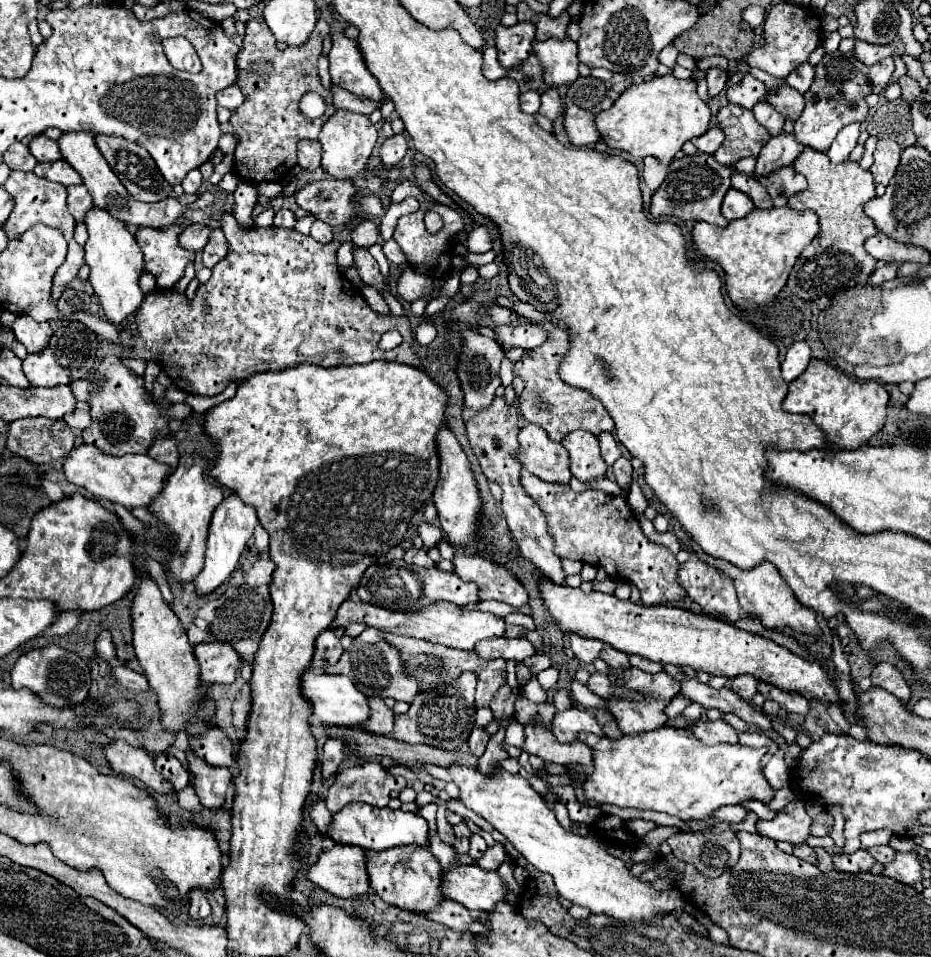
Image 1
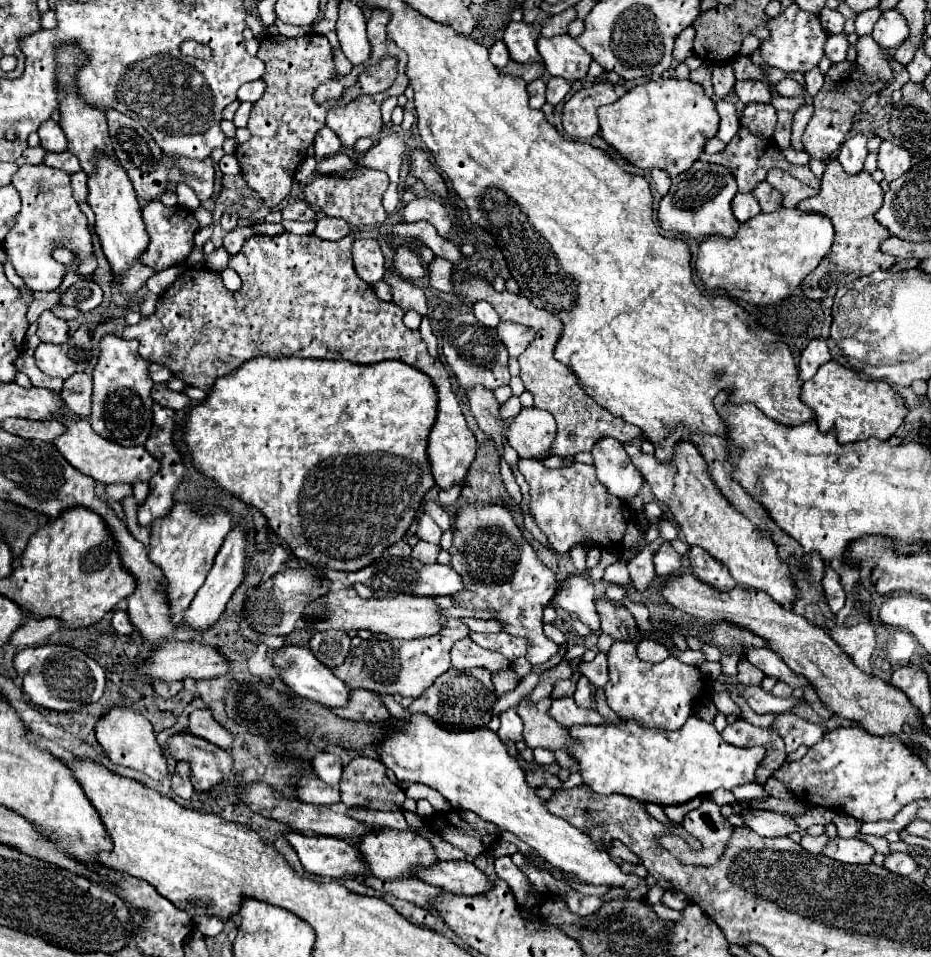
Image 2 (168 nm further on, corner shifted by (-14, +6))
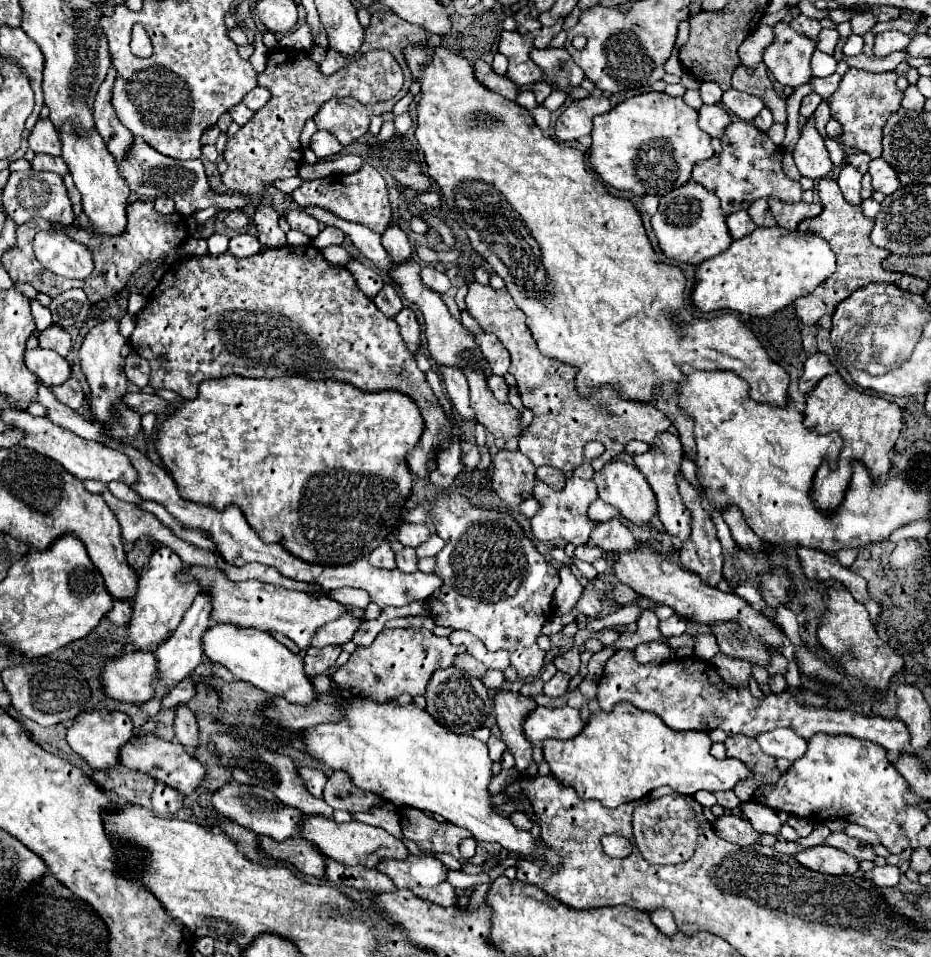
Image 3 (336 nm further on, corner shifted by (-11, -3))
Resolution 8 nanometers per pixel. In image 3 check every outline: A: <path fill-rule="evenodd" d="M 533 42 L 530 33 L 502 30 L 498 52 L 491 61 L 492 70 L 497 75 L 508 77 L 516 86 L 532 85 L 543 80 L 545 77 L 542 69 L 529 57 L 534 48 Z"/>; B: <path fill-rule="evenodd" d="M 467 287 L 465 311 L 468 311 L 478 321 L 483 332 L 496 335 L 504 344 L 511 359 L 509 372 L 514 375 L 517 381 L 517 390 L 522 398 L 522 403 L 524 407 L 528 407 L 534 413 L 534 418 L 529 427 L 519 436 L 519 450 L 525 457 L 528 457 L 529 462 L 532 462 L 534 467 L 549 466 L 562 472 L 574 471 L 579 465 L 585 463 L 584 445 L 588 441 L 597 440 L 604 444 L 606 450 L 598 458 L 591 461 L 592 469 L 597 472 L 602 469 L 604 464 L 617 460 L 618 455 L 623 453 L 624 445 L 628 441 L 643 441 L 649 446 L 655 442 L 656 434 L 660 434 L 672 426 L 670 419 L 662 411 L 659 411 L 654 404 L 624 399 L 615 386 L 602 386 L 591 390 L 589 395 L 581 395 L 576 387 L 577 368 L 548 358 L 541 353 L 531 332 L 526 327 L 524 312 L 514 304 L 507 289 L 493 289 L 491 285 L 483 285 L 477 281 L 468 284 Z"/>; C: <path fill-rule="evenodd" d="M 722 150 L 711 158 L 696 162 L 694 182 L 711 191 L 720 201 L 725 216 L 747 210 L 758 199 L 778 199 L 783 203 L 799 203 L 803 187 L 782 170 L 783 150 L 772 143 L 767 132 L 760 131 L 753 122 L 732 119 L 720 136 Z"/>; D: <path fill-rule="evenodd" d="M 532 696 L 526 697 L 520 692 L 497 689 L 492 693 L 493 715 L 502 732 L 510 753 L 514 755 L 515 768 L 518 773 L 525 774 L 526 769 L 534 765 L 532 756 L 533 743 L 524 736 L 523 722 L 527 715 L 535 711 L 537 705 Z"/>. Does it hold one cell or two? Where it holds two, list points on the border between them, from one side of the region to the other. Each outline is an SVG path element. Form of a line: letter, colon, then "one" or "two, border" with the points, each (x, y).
A: two, border (498, 52), (507, 61), (505, 76)
B: one
C: one
D: one

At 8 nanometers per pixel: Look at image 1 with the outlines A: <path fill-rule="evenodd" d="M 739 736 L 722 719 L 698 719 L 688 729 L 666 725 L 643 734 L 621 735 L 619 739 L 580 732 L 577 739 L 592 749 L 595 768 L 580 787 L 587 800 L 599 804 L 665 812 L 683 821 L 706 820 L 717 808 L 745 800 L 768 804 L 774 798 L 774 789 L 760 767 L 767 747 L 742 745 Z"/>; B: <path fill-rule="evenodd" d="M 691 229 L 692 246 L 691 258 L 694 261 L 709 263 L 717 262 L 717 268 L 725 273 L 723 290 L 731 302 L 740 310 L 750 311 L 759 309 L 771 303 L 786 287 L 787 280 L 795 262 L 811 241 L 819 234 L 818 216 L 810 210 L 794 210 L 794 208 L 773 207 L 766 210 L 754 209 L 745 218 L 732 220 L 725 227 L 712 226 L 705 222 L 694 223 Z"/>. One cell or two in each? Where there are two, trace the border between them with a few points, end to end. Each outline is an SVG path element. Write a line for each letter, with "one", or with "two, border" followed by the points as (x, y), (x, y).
A: two, border (689, 728), (697, 738), (709, 745), (739, 743)
B: one

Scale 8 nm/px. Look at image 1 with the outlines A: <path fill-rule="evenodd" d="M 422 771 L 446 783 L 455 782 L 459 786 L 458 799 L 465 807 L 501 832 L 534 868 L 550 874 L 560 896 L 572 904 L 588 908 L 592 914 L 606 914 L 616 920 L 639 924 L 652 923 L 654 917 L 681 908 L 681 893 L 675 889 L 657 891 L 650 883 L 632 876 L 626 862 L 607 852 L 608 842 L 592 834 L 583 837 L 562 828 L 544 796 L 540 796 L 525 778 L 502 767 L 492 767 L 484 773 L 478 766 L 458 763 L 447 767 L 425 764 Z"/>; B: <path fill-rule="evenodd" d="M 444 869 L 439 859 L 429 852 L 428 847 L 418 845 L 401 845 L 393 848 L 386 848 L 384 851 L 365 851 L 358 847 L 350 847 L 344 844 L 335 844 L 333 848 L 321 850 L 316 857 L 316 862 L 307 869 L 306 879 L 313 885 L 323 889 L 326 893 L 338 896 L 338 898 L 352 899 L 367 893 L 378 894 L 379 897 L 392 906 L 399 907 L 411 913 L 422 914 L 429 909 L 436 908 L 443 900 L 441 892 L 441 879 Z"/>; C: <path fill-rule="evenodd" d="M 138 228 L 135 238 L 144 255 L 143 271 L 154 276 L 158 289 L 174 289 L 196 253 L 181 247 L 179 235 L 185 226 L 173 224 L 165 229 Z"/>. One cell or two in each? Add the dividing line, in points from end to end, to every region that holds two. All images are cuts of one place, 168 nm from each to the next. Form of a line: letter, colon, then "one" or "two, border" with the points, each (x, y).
A: one
B: two, border (366, 851), (364, 853), (365, 866), (371, 891)
C: one

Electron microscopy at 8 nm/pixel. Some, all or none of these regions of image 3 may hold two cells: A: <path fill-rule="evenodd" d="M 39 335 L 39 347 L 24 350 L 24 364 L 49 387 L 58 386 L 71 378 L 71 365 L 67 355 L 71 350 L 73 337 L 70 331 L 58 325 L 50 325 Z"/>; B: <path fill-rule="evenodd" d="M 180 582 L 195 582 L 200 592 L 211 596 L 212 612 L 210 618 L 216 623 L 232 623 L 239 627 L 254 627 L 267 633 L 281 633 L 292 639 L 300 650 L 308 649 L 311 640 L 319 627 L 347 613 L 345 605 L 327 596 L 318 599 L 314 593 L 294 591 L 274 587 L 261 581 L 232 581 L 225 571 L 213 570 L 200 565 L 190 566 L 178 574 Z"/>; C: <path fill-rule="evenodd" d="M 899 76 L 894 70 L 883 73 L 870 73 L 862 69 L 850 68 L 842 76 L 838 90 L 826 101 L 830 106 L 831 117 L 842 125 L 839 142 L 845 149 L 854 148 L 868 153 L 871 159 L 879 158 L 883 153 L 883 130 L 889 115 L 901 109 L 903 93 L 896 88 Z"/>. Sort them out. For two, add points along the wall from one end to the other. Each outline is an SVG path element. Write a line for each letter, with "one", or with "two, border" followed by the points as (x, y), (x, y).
A: two, border (39, 347), (52, 348), (64, 358)
B: one
C: one

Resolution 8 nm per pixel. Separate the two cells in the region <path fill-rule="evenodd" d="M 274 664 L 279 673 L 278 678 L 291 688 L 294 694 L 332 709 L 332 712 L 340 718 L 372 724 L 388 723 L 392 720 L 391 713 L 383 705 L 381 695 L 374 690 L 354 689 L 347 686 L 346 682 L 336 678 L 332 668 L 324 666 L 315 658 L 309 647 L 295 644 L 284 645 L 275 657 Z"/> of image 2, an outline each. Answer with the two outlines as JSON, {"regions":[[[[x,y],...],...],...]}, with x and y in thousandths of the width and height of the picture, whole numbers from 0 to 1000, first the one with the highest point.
{"regions":[[[[317,673],[305,674],[295,687],[294,694],[300,703],[299,708],[313,719],[316,725],[322,728],[335,731],[353,741],[371,739],[377,730],[377,723],[380,719],[373,717],[372,713],[361,708],[357,698],[343,692],[334,682],[332,676],[323,676]]],[[[379,720],[373,738],[357,741],[365,750],[390,753],[400,757],[417,755],[421,752],[420,745],[411,737],[409,726],[402,721]]]]}

